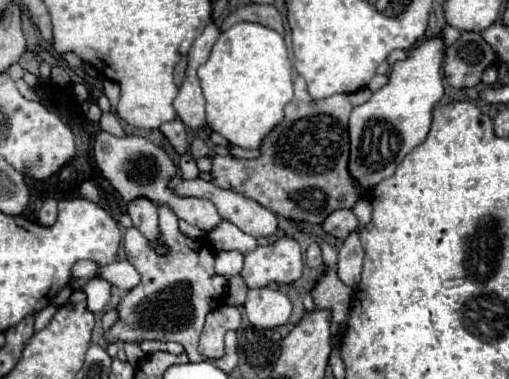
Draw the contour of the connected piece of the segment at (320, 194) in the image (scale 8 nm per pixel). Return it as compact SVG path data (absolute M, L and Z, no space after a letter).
M298 76L294 80L294 98L284 108L284 120L262 140L260 156L254 160L214 156L212 182L256 200L278 216L322 224L330 212L352 208L364 194L346 172L350 112L348 94L314 100L306 92L306 82Z

